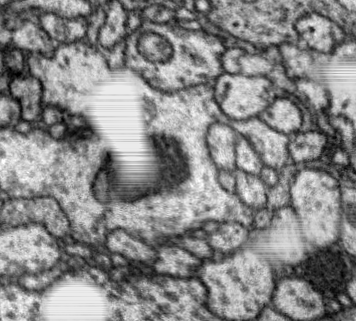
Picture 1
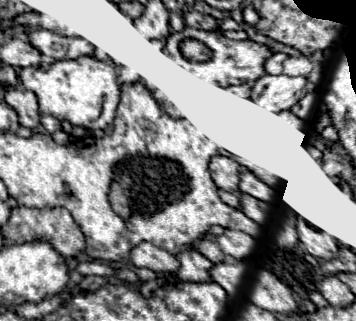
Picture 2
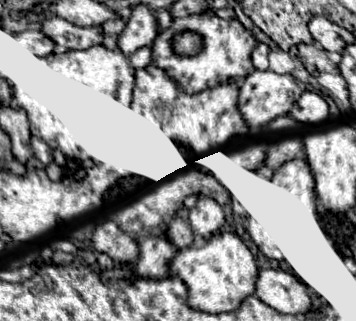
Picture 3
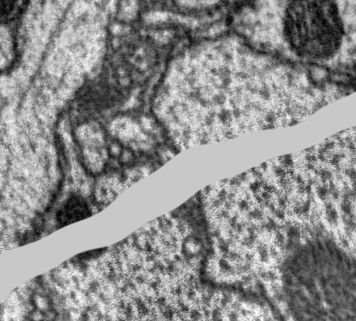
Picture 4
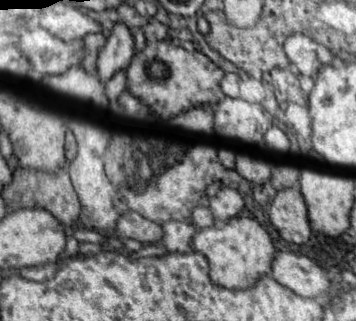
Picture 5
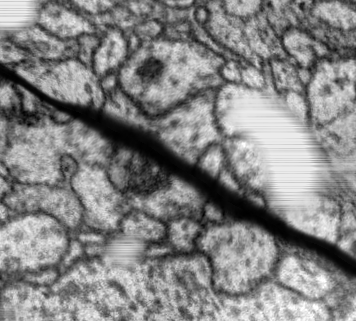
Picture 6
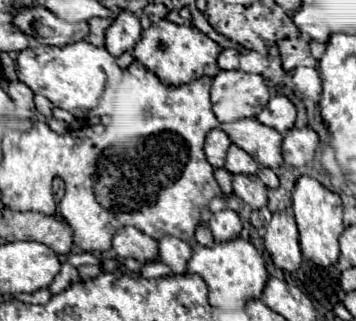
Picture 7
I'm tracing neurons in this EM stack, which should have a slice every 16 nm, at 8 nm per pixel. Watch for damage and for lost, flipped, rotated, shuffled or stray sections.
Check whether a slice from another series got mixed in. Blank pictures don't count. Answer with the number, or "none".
4

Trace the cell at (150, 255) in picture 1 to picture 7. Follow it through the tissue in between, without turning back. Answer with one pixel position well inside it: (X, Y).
(129, 242)

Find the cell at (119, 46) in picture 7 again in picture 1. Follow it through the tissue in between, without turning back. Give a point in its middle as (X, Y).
(114, 30)

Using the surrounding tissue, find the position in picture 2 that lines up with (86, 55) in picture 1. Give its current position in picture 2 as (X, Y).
(90, 69)

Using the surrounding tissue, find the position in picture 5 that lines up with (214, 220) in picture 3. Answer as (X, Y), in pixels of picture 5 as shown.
(233, 207)

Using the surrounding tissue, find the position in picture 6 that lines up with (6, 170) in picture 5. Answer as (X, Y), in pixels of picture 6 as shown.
(5, 184)

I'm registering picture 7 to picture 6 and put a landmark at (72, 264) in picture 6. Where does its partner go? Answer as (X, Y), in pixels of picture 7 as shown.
(66, 285)

